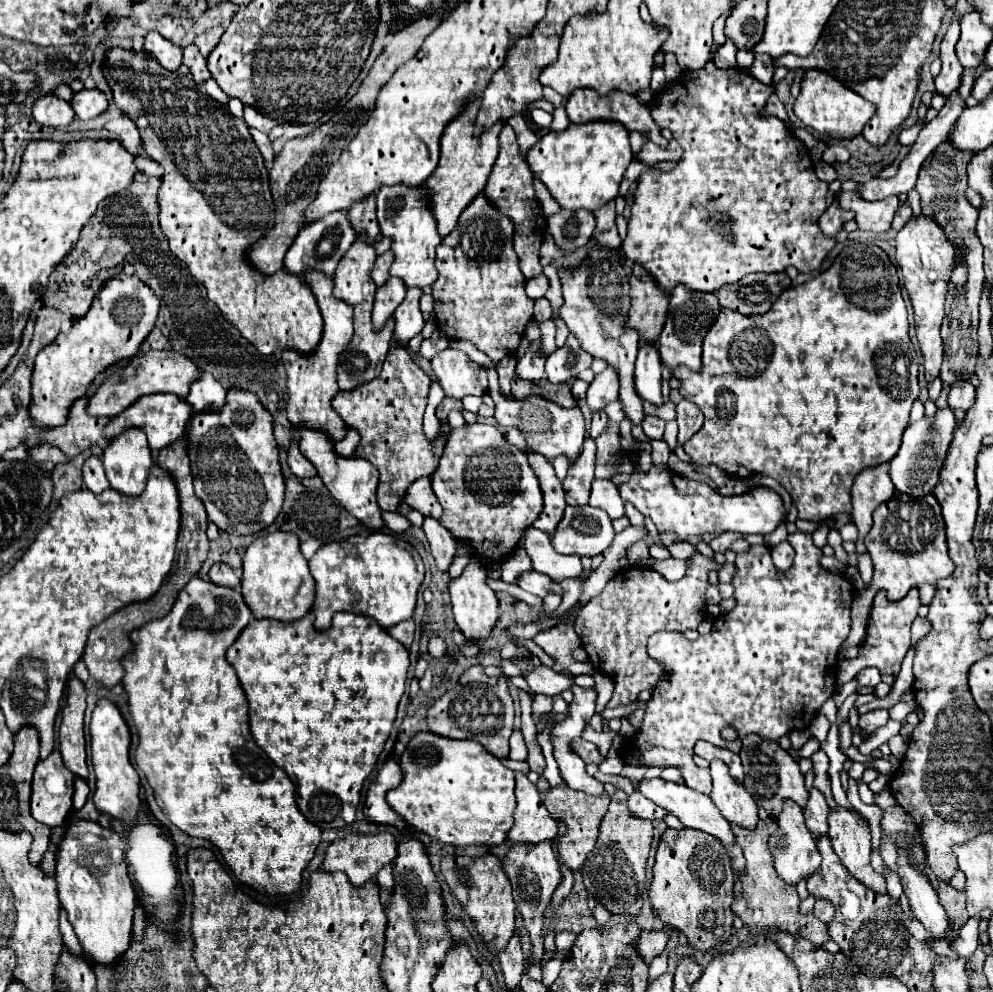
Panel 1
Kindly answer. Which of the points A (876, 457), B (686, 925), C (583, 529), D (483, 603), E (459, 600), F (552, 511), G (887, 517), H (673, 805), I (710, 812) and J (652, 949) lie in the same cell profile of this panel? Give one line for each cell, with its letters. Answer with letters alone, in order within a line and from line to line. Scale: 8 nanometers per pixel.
A
B
C
D E
F
G
H I
J

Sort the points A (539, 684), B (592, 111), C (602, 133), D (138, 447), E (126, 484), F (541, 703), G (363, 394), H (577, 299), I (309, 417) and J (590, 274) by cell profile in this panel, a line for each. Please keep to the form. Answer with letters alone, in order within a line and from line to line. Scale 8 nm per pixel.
A
B
C
D E
F
G
H J
I

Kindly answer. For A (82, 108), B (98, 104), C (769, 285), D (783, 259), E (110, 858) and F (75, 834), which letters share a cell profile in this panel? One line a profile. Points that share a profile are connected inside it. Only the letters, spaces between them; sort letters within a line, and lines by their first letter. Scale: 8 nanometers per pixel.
A B
C
D
E F

